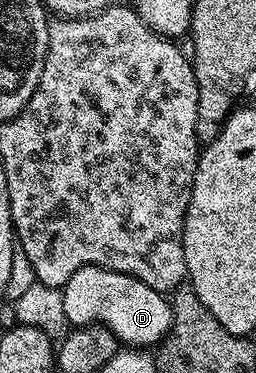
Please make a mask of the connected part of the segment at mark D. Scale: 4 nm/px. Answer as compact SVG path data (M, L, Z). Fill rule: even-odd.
M82 265L72 279L61 288L64 315L67 319L90 317L86 319L106 319L118 317L116 332L119 342L130 347L157 346L170 330L174 318L171 302L163 294L148 287L140 279L105 269L99 265Z

